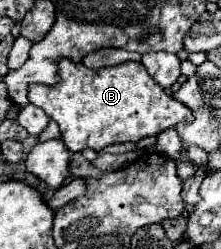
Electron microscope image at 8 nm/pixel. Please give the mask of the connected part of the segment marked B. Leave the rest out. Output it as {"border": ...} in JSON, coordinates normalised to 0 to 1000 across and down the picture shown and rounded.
{"border":[[[294,241],[267,265],[267,305],[276,321],[249,345],[131,345],[131,410],[267,498],[276,562],[321,610],[385,594],[448,610],[493,578],[629,570],[819,490],[873,490],[873,450],[783,386],[756,386],[638,249],[412,281]]]}

